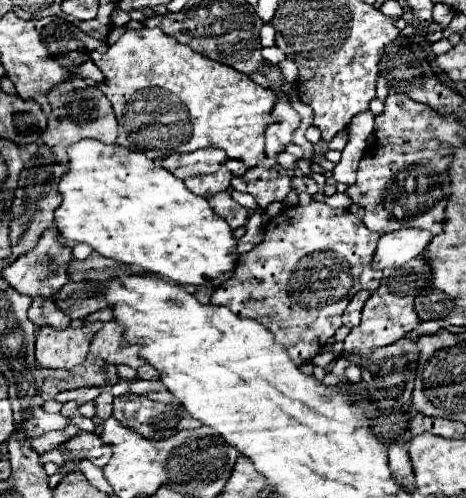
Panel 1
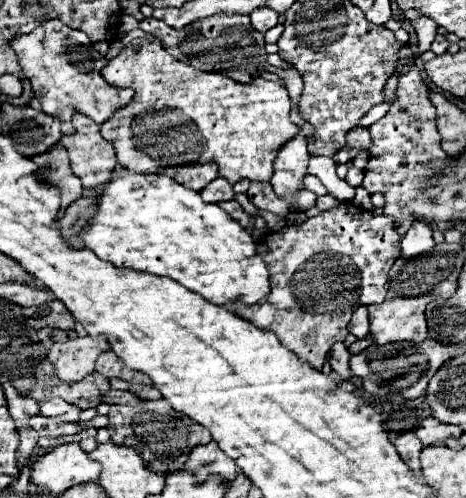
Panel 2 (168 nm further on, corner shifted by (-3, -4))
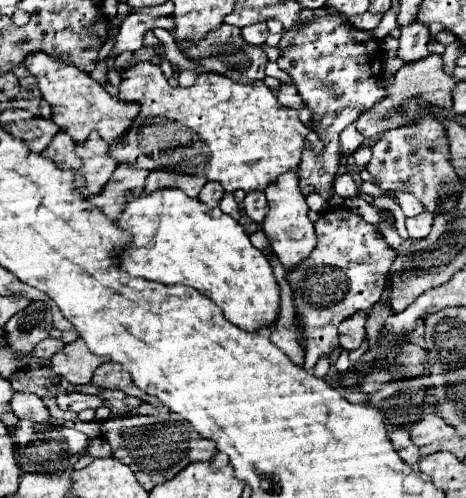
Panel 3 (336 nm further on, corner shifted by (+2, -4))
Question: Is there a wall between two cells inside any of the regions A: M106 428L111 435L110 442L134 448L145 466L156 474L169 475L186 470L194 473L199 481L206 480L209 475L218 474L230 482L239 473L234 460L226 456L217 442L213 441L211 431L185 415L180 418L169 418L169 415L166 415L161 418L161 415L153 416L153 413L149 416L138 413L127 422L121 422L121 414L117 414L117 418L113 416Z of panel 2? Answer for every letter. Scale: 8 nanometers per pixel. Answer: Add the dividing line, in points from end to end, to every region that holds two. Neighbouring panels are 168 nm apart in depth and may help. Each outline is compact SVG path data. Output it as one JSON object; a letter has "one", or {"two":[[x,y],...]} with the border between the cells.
{"A":{"two":[[212,441],[196,446],[189,453],[182,469]]}}

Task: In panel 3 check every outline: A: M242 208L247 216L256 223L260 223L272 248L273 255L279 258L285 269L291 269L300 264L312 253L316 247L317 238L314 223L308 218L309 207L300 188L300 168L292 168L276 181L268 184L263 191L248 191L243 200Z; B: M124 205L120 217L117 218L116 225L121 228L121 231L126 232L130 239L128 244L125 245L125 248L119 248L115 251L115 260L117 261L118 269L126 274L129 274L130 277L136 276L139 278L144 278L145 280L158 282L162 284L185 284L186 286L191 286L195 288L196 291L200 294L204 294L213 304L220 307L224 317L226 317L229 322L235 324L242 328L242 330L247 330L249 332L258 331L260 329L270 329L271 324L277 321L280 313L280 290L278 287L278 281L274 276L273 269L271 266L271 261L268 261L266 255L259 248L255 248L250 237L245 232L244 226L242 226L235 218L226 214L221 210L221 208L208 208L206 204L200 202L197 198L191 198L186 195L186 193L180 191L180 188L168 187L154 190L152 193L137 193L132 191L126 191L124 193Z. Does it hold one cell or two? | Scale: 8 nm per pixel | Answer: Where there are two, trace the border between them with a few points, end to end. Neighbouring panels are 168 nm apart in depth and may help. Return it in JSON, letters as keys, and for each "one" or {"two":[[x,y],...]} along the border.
{"A":{"two":[[263,190],[268,204],[268,211],[260,223]]},"B":"one"}

